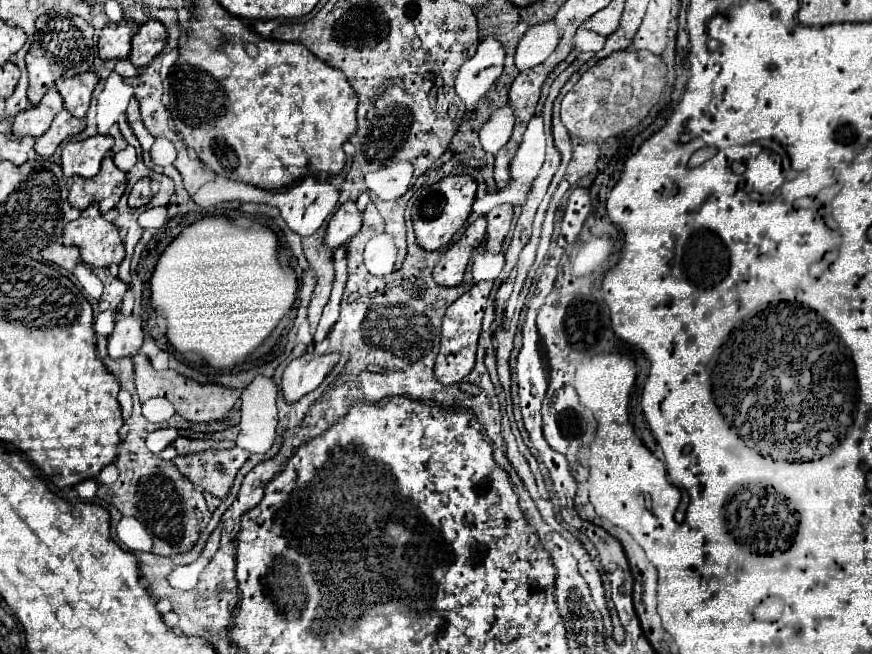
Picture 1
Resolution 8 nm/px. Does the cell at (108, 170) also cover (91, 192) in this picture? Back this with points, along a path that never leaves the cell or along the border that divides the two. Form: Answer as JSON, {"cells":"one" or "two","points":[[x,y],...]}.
{"cells":"one","points":[[99,182]]}

